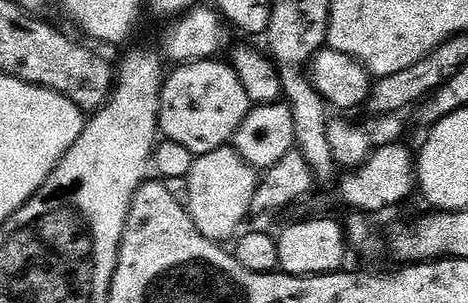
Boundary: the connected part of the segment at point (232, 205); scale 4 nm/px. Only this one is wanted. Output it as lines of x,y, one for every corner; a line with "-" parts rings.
227,145
207,155
197,156
184,180
184,203
196,229
219,245
225,244
225,239
233,240
243,230
242,222
251,218
259,182
259,172
246,163
233,146

